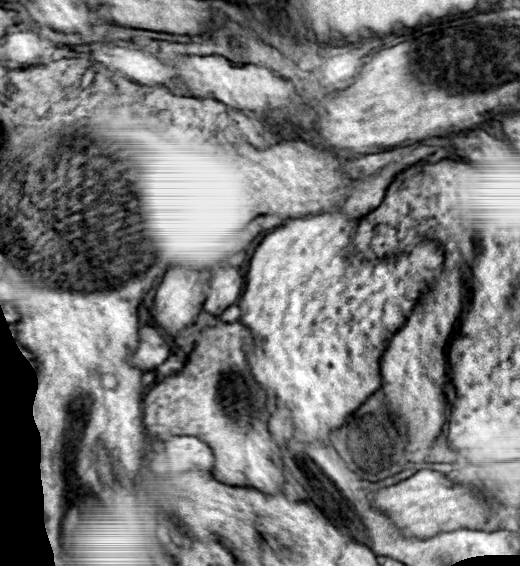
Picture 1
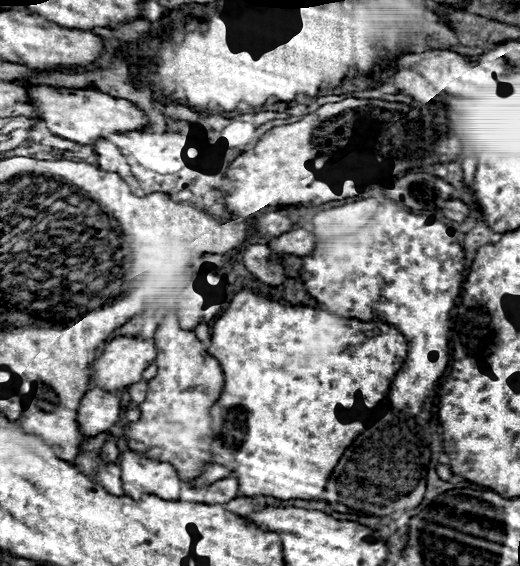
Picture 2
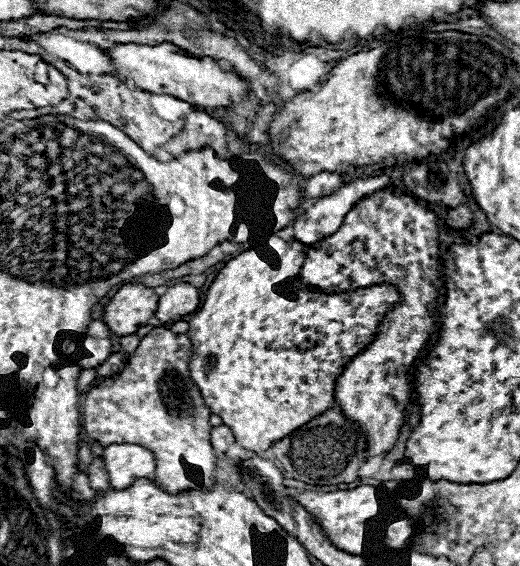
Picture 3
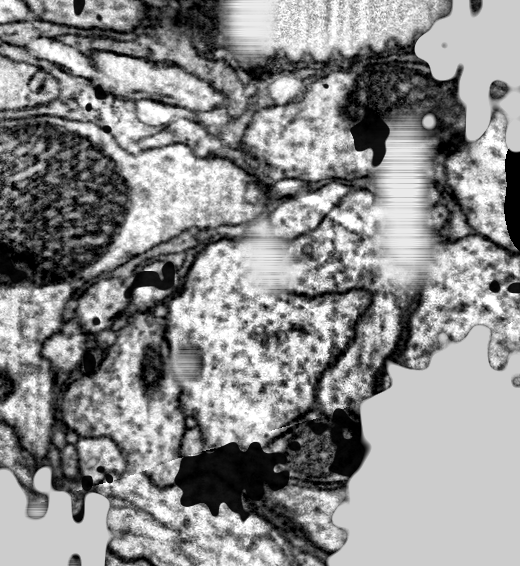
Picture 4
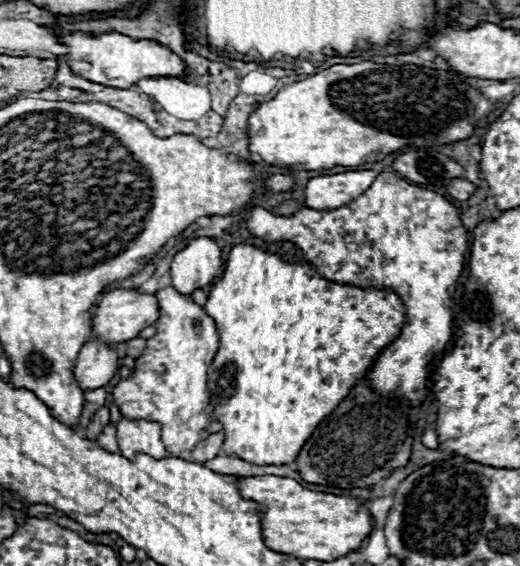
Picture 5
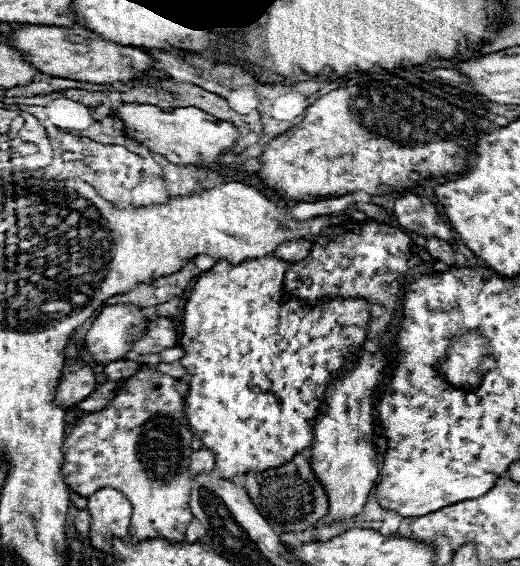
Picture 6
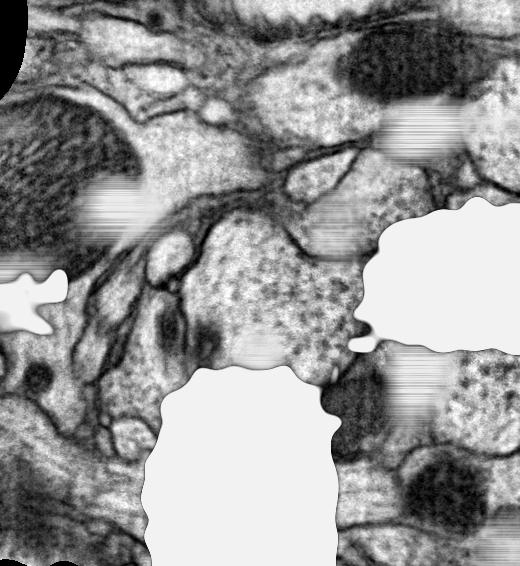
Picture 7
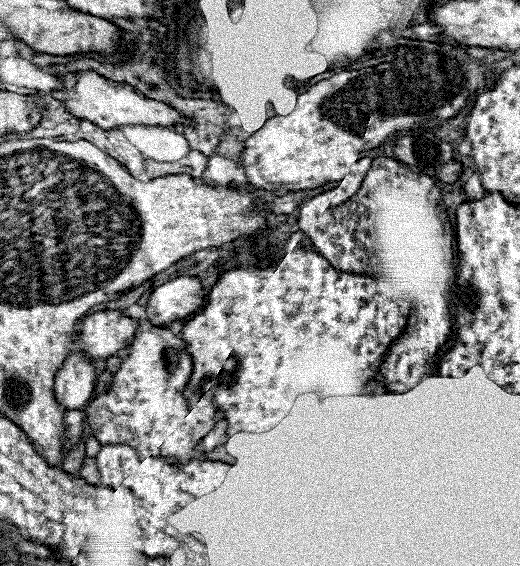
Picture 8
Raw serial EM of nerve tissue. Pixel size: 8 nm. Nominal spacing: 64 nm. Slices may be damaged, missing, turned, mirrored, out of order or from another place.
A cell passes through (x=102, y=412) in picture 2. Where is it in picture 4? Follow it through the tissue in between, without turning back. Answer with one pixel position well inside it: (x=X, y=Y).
(x=65, y=352)

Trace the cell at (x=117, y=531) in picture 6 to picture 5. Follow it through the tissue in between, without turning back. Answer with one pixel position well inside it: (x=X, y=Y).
(x=135, y=436)

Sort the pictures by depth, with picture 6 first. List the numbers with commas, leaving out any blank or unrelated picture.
6, 1, 3, 4, 7, 8, 5, 2

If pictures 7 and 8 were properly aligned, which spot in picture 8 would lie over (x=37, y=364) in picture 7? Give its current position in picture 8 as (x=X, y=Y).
(x=16, y=382)

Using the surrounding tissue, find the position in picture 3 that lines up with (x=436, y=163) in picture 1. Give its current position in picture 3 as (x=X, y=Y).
(x=394, y=198)

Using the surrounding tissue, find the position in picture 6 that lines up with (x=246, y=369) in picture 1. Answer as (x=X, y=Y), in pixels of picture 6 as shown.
(x=177, y=410)

